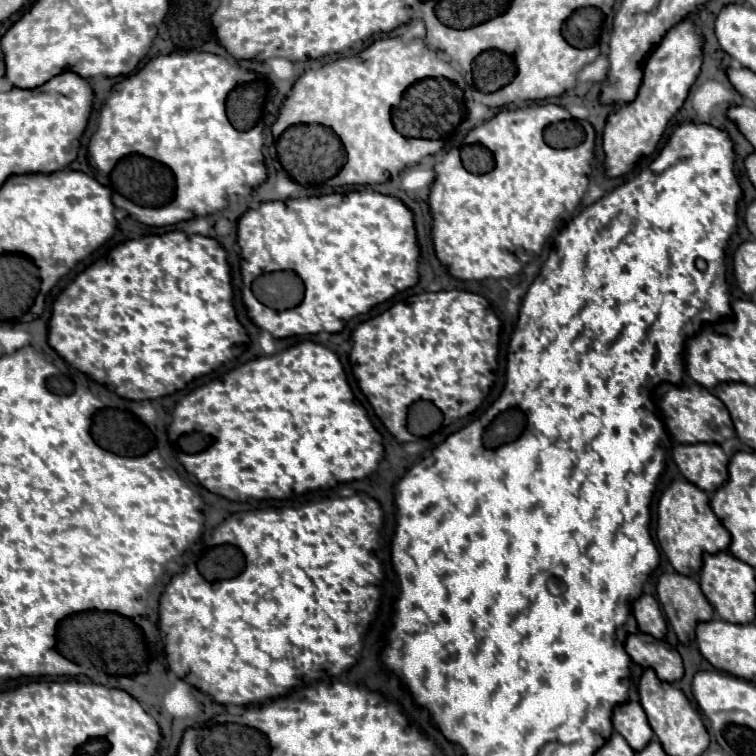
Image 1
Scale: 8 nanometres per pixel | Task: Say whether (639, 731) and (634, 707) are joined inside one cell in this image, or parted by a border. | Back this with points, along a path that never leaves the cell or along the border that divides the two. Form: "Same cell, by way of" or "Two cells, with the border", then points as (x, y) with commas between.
Same cell, by way of (638, 722)

